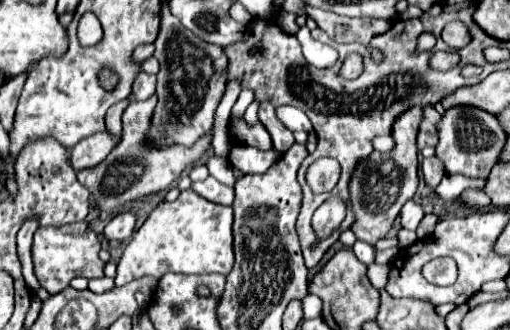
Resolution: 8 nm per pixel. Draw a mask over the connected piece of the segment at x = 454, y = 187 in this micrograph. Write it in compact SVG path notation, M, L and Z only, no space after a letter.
M446 174L442 178L442 182L434 188L434 192L436 192L438 198L442 198L442 200L448 202L448 200L456 200L462 190L466 190L468 186L476 186L476 184L482 184L482 182L468 180L464 176L450 176L450 174Z

